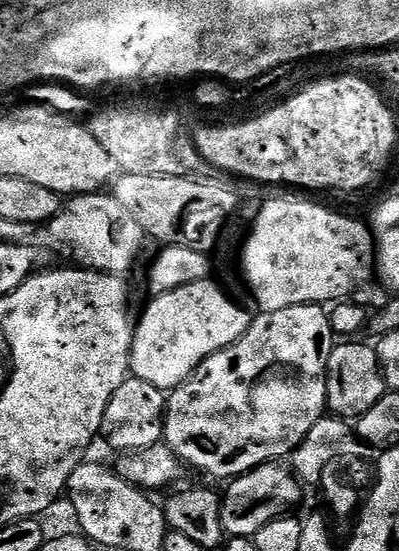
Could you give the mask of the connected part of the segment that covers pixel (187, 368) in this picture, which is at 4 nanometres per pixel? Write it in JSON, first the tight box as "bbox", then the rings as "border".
{"bbox":[130,279,252,393],"border":[[[210,279],[180,285],[154,295],[151,300],[132,327],[134,340],[130,349],[130,375],[167,393],[179,387],[212,353],[238,340],[252,318],[251,312],[233,303]]]}

